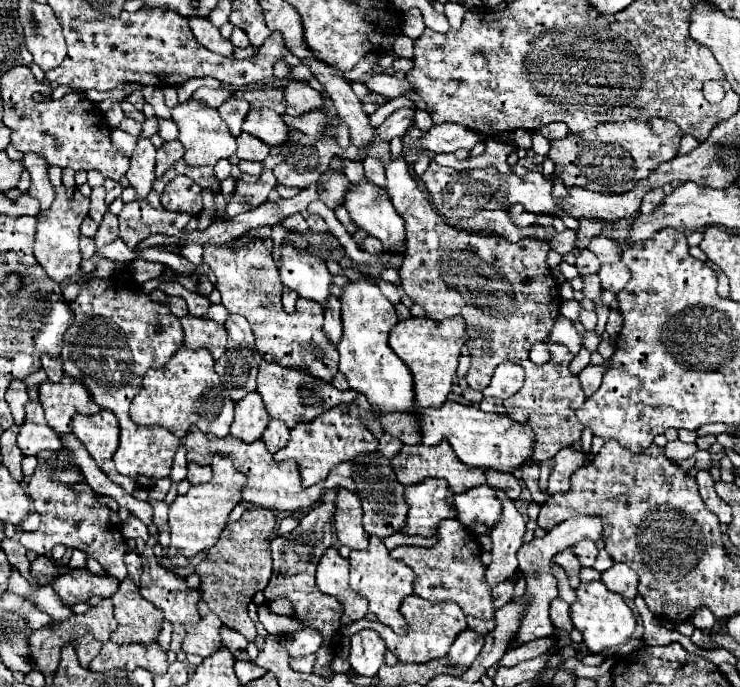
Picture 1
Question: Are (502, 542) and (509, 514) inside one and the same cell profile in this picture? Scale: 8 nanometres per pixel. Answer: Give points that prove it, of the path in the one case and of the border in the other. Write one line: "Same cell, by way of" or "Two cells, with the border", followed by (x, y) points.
Same cell, by way of (507, 530)

